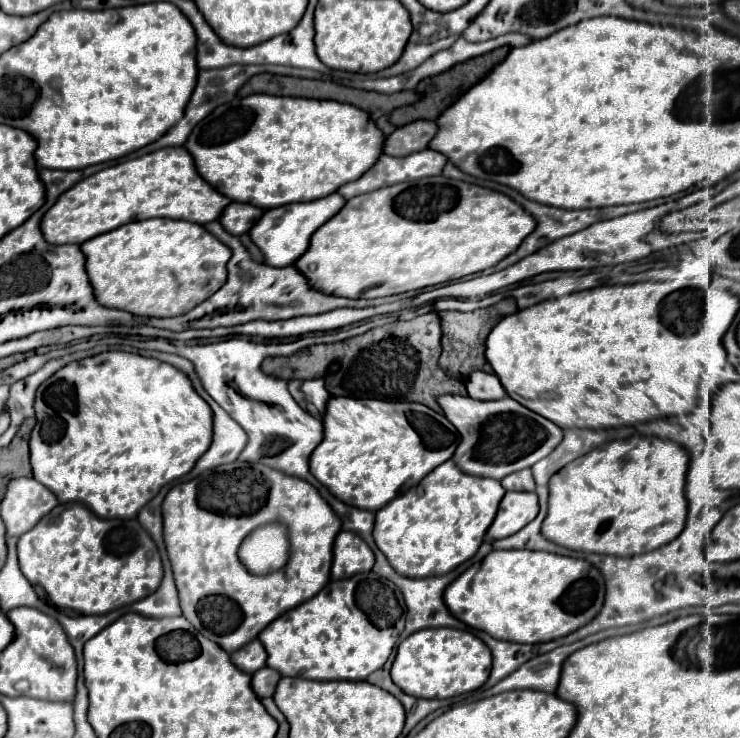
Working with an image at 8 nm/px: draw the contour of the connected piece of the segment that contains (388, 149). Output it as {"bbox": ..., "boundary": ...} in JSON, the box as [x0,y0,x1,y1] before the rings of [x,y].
{"bbox":[383,121,437,157],"boundary":[[[413,121],[403,127],[397,127],[391,135],[385,137],[383,153],[391,157],[411,155],[429,147],[429,141],[437,133],[435,121]]]}

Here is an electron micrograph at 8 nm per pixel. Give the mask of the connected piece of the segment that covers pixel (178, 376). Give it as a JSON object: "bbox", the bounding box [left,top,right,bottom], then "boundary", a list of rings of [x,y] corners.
{"bbox":[29,351,211,519],"boundary":[[[123,351],[99,353],[95,357],[87,357],[83,361],[69,363],[67,367],[57,371],[51,379],[47,379],[39,387],[37,397],[35,397],[35,411],[37,411],[37,425],[35,425],[31,441],[29,441],[33,477],[39,483],[43,483],[49,491],[53,491],[55,497],[59,499],[59,503],[71,503],[71,501],[83,503],[97,517],[103,517],[103,519],[133,519],[133,517],[137,517],[141,507],[145,503],[149,503],[159,493],[159,489],[163,485],[187,475],[193,469],[193,465],[197,463],[199,455],[203,455],[203,451],[207,451],[207,447],[211,445],[211,407],[207,407],[207,403],[195,393],[191,381],[185,377],[185,373],[181,373],[179,369],[175,369],[169,363],[161,363],[157,359],[149,359],[149,357],[141,357],[141,355],[133,355],[133,353],[123,353]]]}

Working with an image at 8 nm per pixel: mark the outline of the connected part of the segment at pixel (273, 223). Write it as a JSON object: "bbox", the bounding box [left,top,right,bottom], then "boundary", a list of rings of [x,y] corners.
{"bbox":[249,193,345,267],"boundary":[[[333,193],[333,195],[327,195],[323,199],[315,199],[315,201],[307,201],[307,203],[291,203],[291,205],[267,209],[255,221],[255,225],[249,229],[249,237],[261,249],[267,265],[271,265],[271,267],[293,265],[295,259],[299,259],[307,251],[311,235],[325,221],[329,221],[343,205],[345,205],[345,199],[339,193]]]}

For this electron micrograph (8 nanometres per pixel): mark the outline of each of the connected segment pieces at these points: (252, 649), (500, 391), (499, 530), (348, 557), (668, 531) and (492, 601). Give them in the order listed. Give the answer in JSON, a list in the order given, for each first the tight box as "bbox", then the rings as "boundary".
[{"bbox":[231,639,267,675],"boundary":[[[255,639],[255,641],[247,643],[247,647],[241,647],[239,651],[231,653],[231,663],[235,663],[235,667],[239,667],[241,671],[245,671],[249,675],[259,671],[261,667],[265,667],[265,661],[267,661],[267,653],[259,639]]]},{"bbox":[467,371,507,401],"boundary":[[[473,371],[469,375],[467,391],[469,391],[469,397],[475,397],[481,401],[493,401],[493,399],[507,397],[507,391],[503,389],[497,375],[483,373],[483,371]]]},{"bbox":[487,493,539,539],"boundary":[[[505,493],[499,513],[487,531],[487,539],[503,539],[519,529],[523,529],[529,521],[539,513],[539,503],[535,493]]]},{"bbox":[331,531,375,579],"boundary":[[[341,531],[333,547],[331,579],[345,579],[357,573],[369,573],[375,563],[375,555],[369,545],[351,531]]]},{"bbox":[541,433,689,557],"boundary":[[[639,433],[593,449],[591,453],[563,467],[555,475],[555,479],[551,479],[549,515],[543,521],[541,533],[561,547],[599,555],[633,557],[659,549],[661,545],[671,543],[685,527],[687,501],[683,495],[683,487],[687,467],[689,457],[679,445],[661,439],[647,439]]]},{"bbox":[443,549,603,643],"boundary":[[[527,549],[491,551],[443,591],[443,603],[453,617],[513,643],[545,643],[565,637],[587,625],[603,607],[603,599],[603,579],[585,561]]]}]

